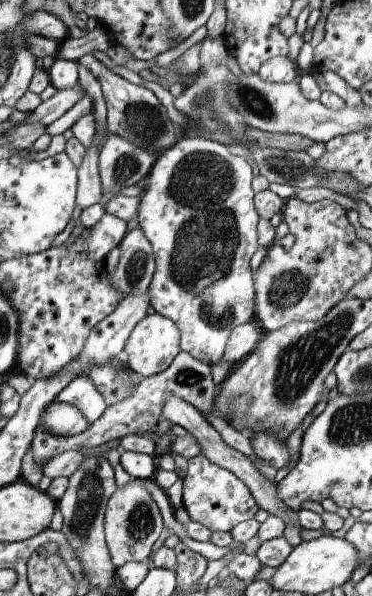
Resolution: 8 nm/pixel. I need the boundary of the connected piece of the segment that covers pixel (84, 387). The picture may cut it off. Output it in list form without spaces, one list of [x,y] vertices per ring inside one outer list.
[[[75,377],[62,392],[59,392],[57,400],[77,406],[90,424],[99,420],[108,407],[91,378]]]

